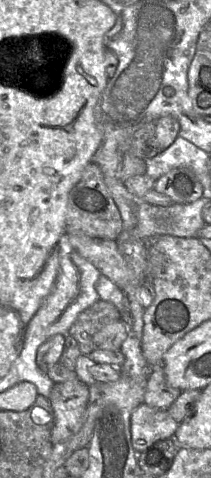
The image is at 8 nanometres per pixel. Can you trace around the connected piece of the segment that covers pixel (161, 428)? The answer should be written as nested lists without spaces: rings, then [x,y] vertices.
[[[143,402],[131,415],[132,445],[141,453],[160,440],[172,438],[178,426],[167,409],[150,407]]]

